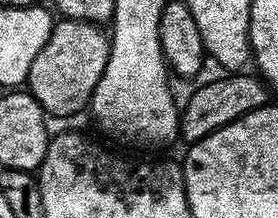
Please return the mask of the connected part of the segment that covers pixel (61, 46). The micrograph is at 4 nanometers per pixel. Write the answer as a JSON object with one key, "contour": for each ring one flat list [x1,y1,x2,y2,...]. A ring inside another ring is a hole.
{"contour":[[57,19,46,46,38,50,38,58,34,58,34,66,30,66,27,91,42,105,45,113,53,117,72,116,83,108,85,111,94,94,94,86,98,86,98,78,102,78,106,70,109,51,110,36,101,25,85,20]]}

